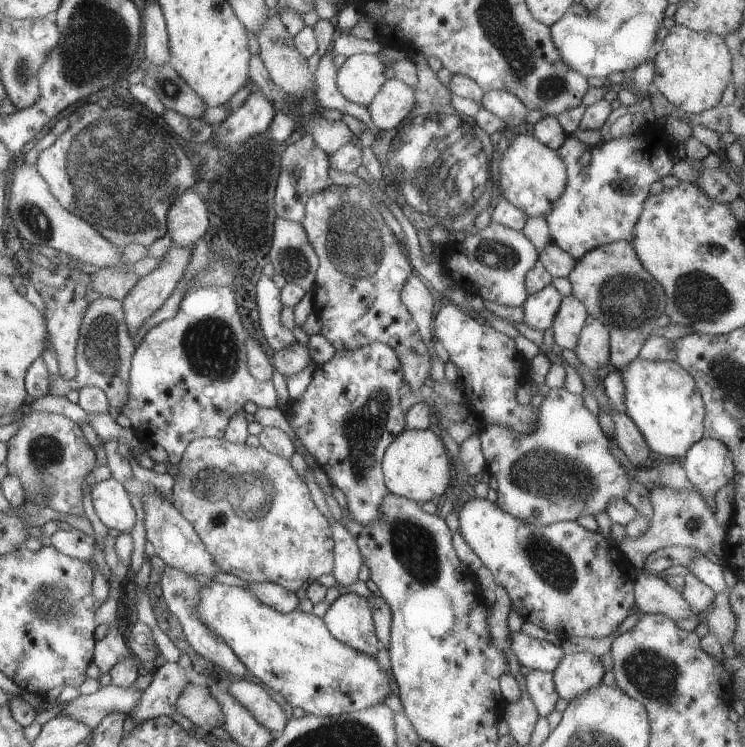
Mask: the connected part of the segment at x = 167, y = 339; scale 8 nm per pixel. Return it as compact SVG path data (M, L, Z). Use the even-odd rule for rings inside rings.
M204 285L203 287L192 288L188 294L180 301L180 310L174 315L174 318L162 321L155 327L152 327L136 347L133 354L130 369L130 384L127 401L121 410L123 418L127 418L131 423L130 428L134 429L140 440L147 444L160 445L169 454L169 461L176 466L183 457L184 451L190 442L202 437L212 437L224 439L225 432L228 428L230 419L243 410L246 402L254 402L258 409L275 409L278 408L278 394L272 380L260 382L250 374L247 365L247 337L249 336L242 325L240 314L238 313L238 305L236 304L236 296L234 292L226 287L217 287Z

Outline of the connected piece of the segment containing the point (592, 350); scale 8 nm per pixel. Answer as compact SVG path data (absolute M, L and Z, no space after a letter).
M588 315L578 337L574 354L584 366L594 370L610 363L611 344L607 326L597 318Z

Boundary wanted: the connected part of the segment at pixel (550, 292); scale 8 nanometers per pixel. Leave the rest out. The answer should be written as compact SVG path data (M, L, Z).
M552 284L529 294L523 304L524 322L534 330L544 332L550 329L562 299L562 294Z

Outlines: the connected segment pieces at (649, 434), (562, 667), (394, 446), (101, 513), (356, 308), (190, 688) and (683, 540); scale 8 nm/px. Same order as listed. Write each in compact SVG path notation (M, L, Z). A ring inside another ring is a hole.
M639 356L628 366L619 370L625 390L625 405L628 416L642 432L648 446L666 458L684 458L690 447L704 438L705 402L694 377L678 361L649 361Z
M583 652L565 654L552 673L560 698L570 702L579 694L598 686L605 671L600 657Z
M434 427L428 429L405 428L390 443L383 456L382 466L385 485L394 493L419 503L437 500L453 485L454 466L450 465L450 453L441 435Z
M114 477L98 481L91 488L91 499L98 518L108 527L116 528L120 533L130 533L136 524L136 511L130 503L129 493L121 482Z
M330 183L326 189L310 195L306 214L300 223L319 258L313 291L314 311L323 322L322 336L330 341L336 351L356 350L374 341L391 346L401 362L404 382L412 387L413 394L422 395L420 387L428 384L431 377L429 348L420 336L416 321L401 301L402 289L414 272L413 266L406 250L371 203L368 194L360 187Z
M186 683L177 700L177 710L192 724L204 731L211 730L224 722L224 713L209 688Z
M666 487L650 489L649 499L653 508L653 520L649 529L636 538L626 535L621 543L614 541L611 534L609 540L622 550L624 558L636 571L643 568L646 555L672 545L682 545L708 554L709 546L724 543L727 525L718 526L714 513L706 506L703 496L696 490L688 492Z

